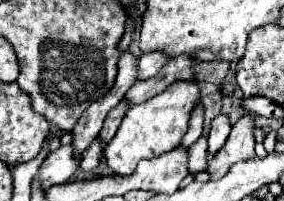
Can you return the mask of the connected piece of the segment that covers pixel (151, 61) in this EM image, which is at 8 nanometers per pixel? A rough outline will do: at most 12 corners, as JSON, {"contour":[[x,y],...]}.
{"contour":[[144,53],[138,63],[138,79],[154,77],[168,57]]}

